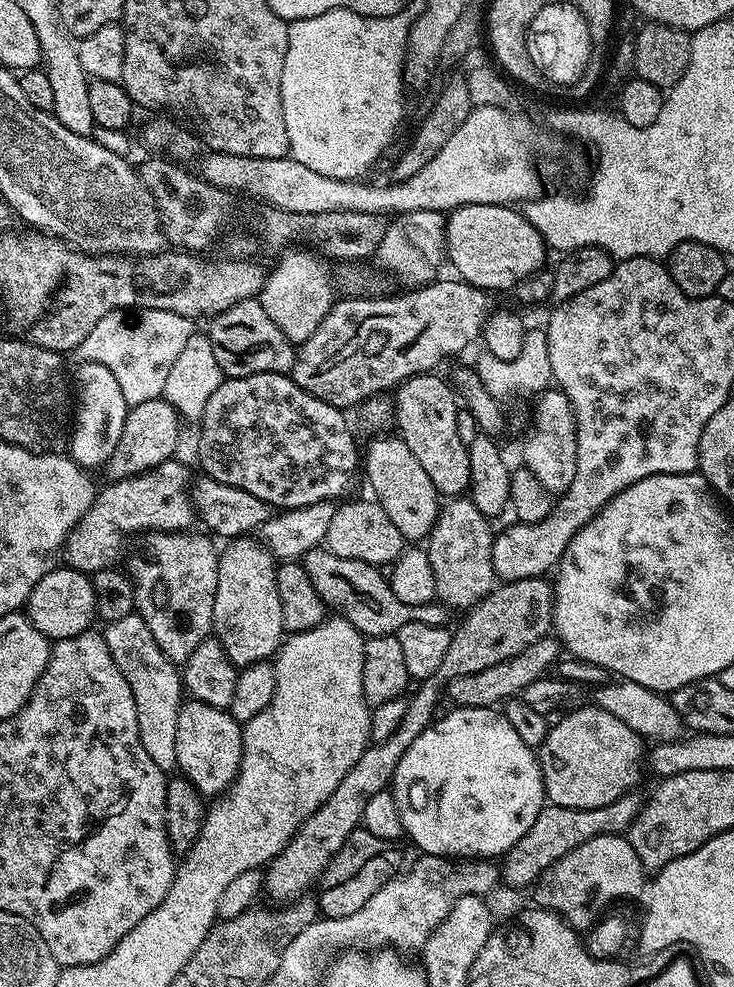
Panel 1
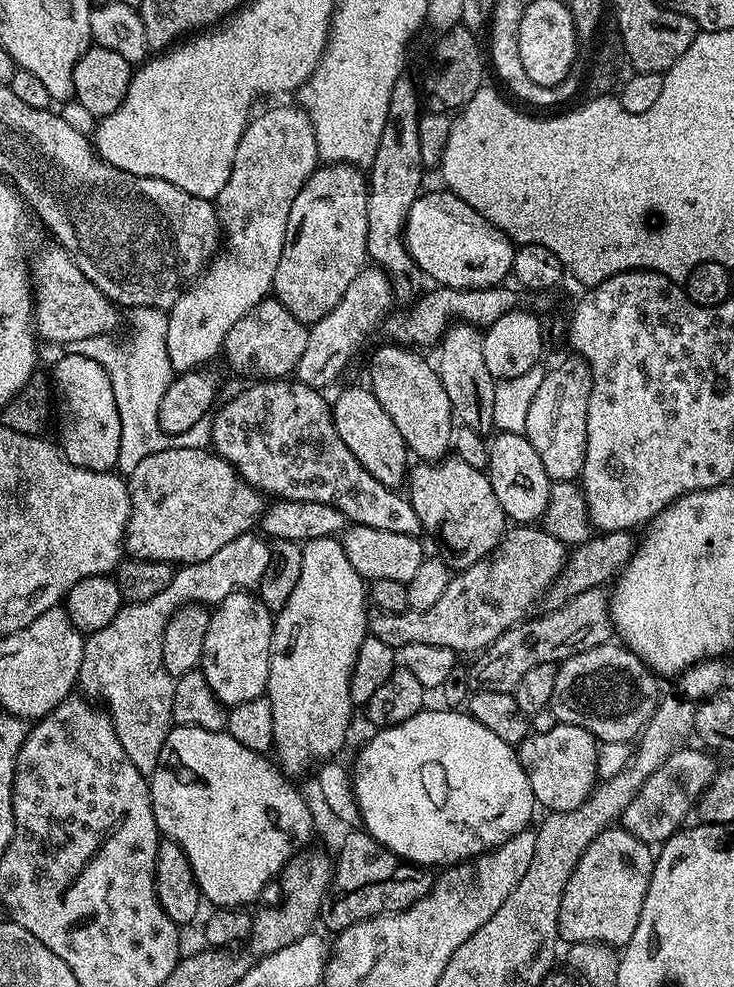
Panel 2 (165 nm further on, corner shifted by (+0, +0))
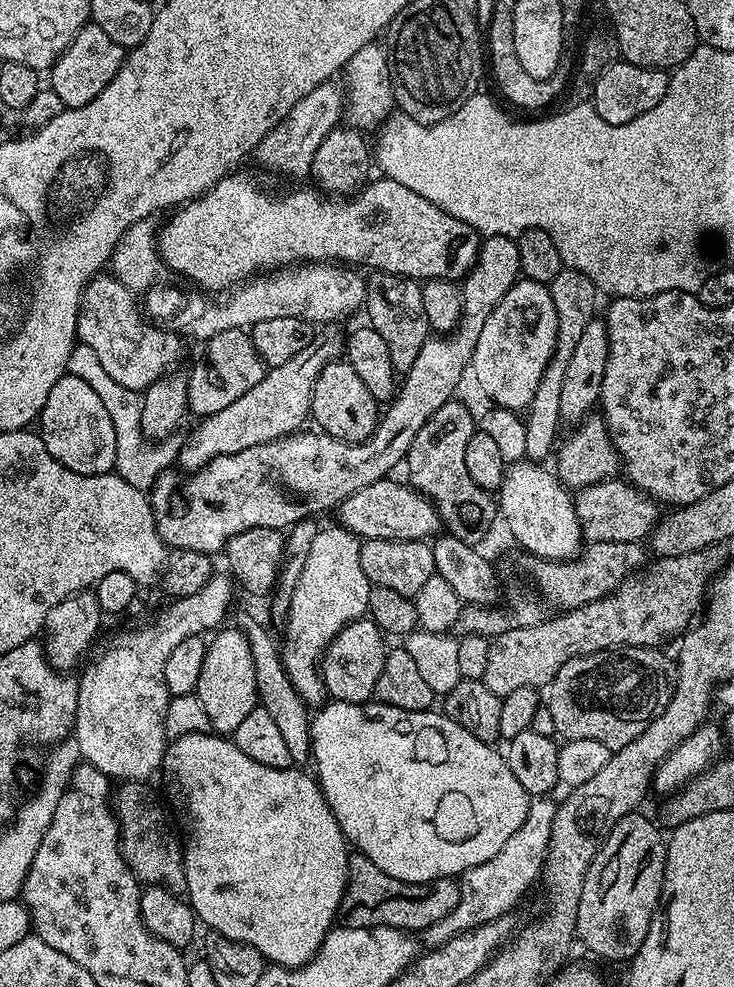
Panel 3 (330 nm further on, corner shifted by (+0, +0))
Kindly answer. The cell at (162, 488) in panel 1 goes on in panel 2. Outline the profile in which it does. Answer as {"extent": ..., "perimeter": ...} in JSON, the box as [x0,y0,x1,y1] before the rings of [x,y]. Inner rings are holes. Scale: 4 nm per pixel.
{"extent":[124,446,266,566],"perimeter":[[[170,446],[158,454],[150,454],[150,458],[142,458],[142,463],[130,473],[126,483],[132,513],[128,529],[124,531],[124,547],[127,555],[137,560],[157,560],[173,566],[202,562],[210,558],[210,554],[218,554],[226,542],[249,535],[257,527],[266,507],[265,497],[236,473],[234,465],[208,448]]]}

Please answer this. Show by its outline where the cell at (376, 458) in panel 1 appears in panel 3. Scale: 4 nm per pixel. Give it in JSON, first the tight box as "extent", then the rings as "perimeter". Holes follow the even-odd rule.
{"extent":[311,358,378,444],"perimeter":[[[337,358],[327,364],[318,374],[312,391],[311,419],[316,420],[315,427],[328,436],[338,438],[347,444],[360,444],[370,439],[376,430],[378,419],[378,402],[370,390],[354,374],[354,366],[350,366],[343,359]]]}

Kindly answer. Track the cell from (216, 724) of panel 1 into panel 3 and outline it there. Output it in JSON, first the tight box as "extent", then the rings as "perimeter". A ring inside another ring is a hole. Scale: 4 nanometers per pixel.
{"extent":[162,732,350,968],"perimeter":[[[203,732],[202,734],[186,734],[182,738],[171,741],[164,749],[164,762],[162,765],[162,776],[168,779],[168,792],[172,795],[172,800],[176,803],[176,808],[180,811],[180,816],[184,819],[184,832],[182,828],[182,847],[184,849],[184,888],[186,889],[186,899],[191,904],[192,909],[196,911],[199,923],[204,924],[208,928],[213,928],[211,931],[218,936],[224,936],[228,940],[233,940],[239,944],[250,944],[253,948],[257,948],[260,955],[264,957],[269,965],[279,966],[281,968],[302,968],[306,961],[312,959],[316,955],[320,944],[326,938],[326,934],[331,932],[338,920],[338,913],[340,911],[340,903],[342,902],[342,894],[346,886],[346,878],[348,877],[348,858],[350,855],[350,845],[344,838],[344,832],[338,826],[338,822],[334,818],[334,814],[330,810],[330,806],[326,802],[324,793],[320,791],[317,781],[311,775],[308,776],[302,772],[299,767],[289,766],[287,768],[270,768],[262,766],[260,762],[254,762],[254,758],[250,758],[247,754],[242,754],[242,750],[238,750],[238,746],[232,739],[225,738],[220,734],[213,734],[212,732]]]}

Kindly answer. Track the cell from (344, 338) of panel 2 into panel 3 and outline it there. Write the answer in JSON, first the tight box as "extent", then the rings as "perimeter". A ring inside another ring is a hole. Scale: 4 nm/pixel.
{"extent":[179,338,338,473],"perimeter":[[[316,338],[310,346],[306,346],[306,350],[302,350],[302,354],[294,354],[290,362],[282,362],[282,366],[277,368],[268,368],[258,386],[246,390],[242,398],[230,402],[230,406],[218,410],[218,414],[205,416],[197,423],[200,425],[192,441],[179,449],[179,467],[194,473],[219,456],[238,454],[242,450],[250,450],[250,446],[262,446],[271,440],[281,440],[284,436],[301,431],[307,425],[304,423],[310,420],[314,382],[320,371],[337,356],[338,352],[330,341]]]}

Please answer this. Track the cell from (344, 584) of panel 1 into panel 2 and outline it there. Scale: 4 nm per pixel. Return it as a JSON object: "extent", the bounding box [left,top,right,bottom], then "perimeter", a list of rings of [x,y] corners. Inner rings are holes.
{"extent":[370,526,570,654],"perimeter":[[[516,526],[513,529],[513,532],[511,529],[486,559],[474,562],[474,566],[469,568],[459,569],[453,575],[450,586],[446,586],[446,594],[442,594],[442,598],[438,598],[438,602],[434,602],[430,610],[373,611],[370,616],[371,635],[382,638],[382,642],[397,650],[414,642],[423,642],[426,646],[446,646],[457,654],[464,652],[476,654],[495,642],[506,630],[510,630],[516,624],[523,624],[529,619],[533,611],[531,608],[543,601],[550,586],[560,577],[560,571],[564,569],[570,552],[561,540],[545,532],[543,527]]]}

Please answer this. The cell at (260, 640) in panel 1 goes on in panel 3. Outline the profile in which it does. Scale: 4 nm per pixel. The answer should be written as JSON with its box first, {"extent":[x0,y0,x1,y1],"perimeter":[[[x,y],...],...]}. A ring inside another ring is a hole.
{"extent":[194,627,258,734],"perimeter":[[[221,627],[211,637],[213,640],[207,641],[206,658],[202,658],[202,674],[198,674],[198,686],[194,693],[202,702],[202,710],[206,710],[212,732],[216,734],[230,734],[238,730],[246,714],[258,707],[250,642],[238,627],[228,627]]]}

